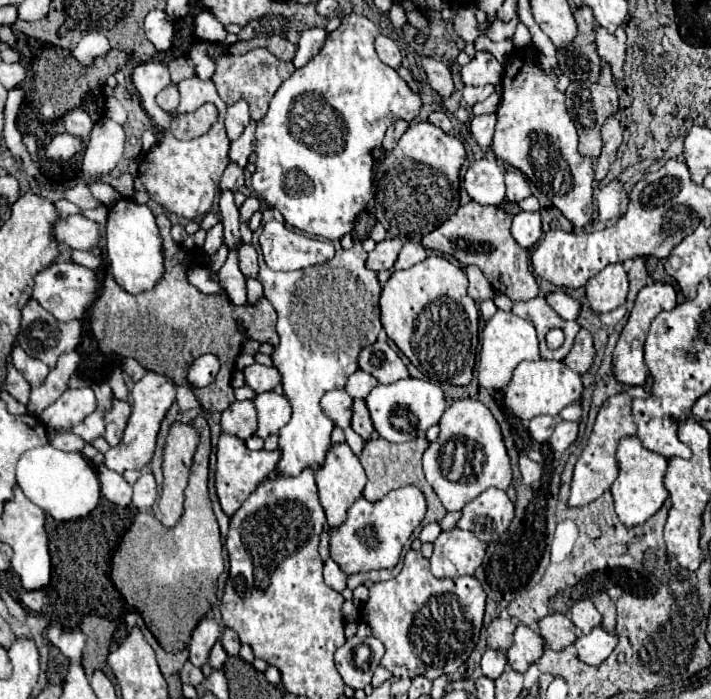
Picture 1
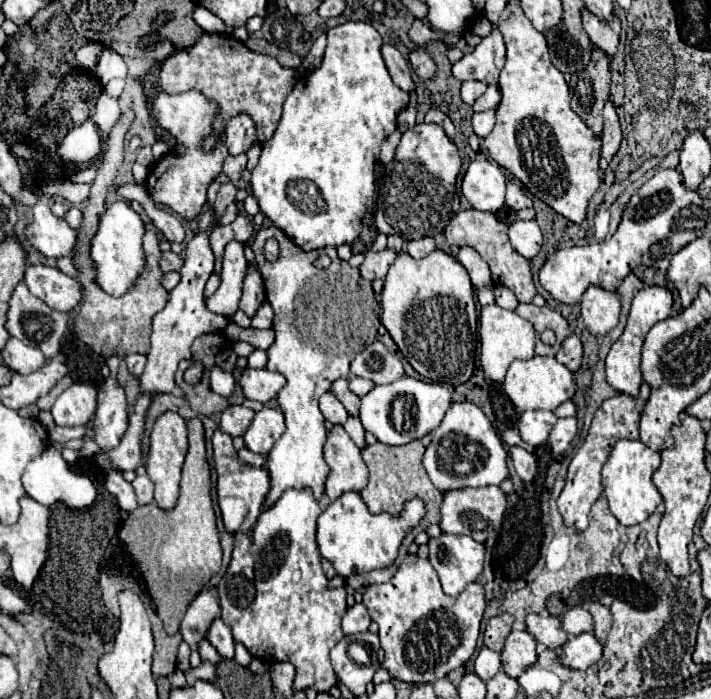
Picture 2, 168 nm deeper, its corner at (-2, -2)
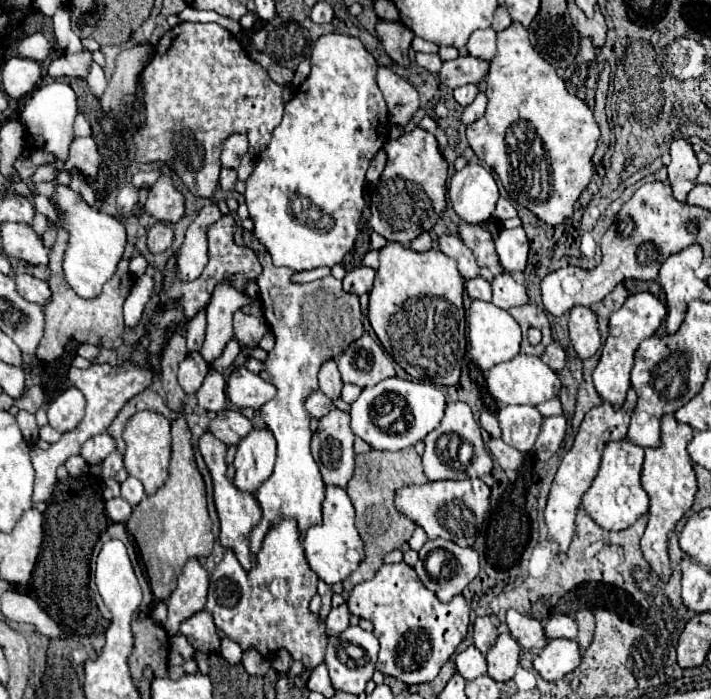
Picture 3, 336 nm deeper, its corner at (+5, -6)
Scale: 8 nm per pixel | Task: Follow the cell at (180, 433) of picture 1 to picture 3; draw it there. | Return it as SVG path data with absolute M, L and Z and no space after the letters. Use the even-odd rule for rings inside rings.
M137 411L125 425L123 429L123 441L125 441L125 455L123 455L123 463L125 463L125 471L133 477L137 477L147 495L153 495L153 491L157 491L167 475L169 475L169 459L171 459L171 435L169 435L169 419L165 419L159 413L153 411Z

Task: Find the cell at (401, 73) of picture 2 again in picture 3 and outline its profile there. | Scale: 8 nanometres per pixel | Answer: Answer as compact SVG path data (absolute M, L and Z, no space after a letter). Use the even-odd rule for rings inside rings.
M379 67L377 83L379 83L379 89L385 97L391 123L399 125L399 127L405 127L413 119L415 111L419 109L417 91L405 79L397 77L387 67Z

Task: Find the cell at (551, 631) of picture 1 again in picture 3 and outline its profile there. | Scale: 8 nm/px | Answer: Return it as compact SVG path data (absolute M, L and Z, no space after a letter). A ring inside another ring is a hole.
M509 609L505 623L509 627L509 633L513 635L513 639L517 643L521 643L521 647L525 647L529 651L541 651L541 647L545 647L547 639L545 639L541 623L537 619Z

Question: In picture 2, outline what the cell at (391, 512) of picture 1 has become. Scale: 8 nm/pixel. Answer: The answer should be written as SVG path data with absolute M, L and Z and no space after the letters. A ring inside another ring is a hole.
M344 493L340 499L332 501L328 509L318 517L318 549L320 555L326 557L338 575L350 577L354 573L366 573L374 569L384 569L394 563L398 557L398 549L402 545L402 539L420 525L422 517L426 513L424 501L414 497L404 503L404 509L400 515L392 513L370 513L366 503L358 493Z

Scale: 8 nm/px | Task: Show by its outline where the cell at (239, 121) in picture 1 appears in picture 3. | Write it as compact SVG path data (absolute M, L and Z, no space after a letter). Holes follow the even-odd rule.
M231 135L223 143L221 165L227 169L239 169L239 161L245 153L247 153L247 137L245 135Z

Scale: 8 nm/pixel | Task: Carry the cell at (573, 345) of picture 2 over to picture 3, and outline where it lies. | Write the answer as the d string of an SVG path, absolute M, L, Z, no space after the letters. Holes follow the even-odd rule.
M555 341L545 349L545 353L541 355L541 359L543 359L553 371L561 371L561 369L565 367L565 351L563 351L561 345L555 343Z

